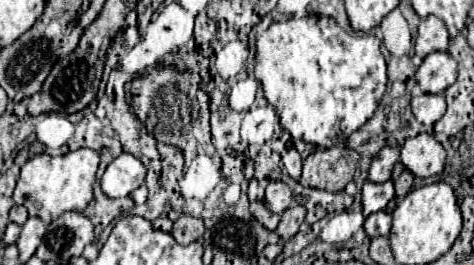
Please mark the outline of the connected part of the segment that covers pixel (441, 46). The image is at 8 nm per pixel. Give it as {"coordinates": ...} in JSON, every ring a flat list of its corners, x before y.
{"coordinates":[[428,16,420,22,418,26,418,36,416,36,416,56,426,58,432,52,446,52,450,44,450,36,446,30,446,24,436,18]]}

